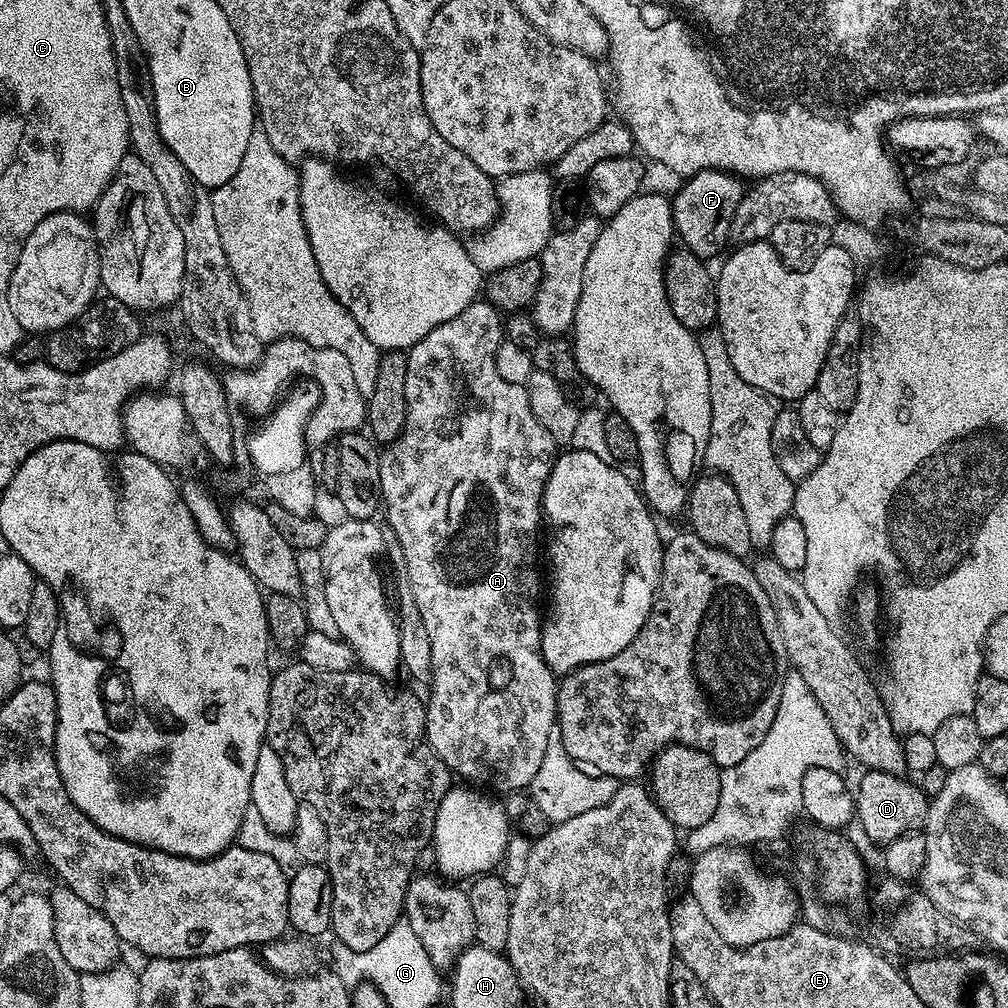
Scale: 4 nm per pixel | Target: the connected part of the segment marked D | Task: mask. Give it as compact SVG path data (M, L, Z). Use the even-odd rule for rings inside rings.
M865 771L860 780L860 789L854 792L855 819L859 822L860 828L879 846L887 846L894 838L898 838L907 832L920 832L926 822L928 813L928 801L930 797L923 792L919 783L909 781L903 776L895 776L884 772Z

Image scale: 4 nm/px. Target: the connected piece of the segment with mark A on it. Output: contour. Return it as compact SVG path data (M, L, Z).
M477 298L458 318L434 326L426 338L422 338L407 349L408 369L406 370L406 398L408 413L404 433L387 445L380 454L380 498L383 515L388 515L388 524L396 535L398 550L406 558L406 574L410 590L414 592L414 602L422 622L426 625L426 634L430 634L430 658L432 659L432 701L429 699L424 714L424 735L428 747L436 751L436 756L448 767L449 773L461 776L461 781L471 782L476 786L497 788L503 794L519 793L534 782L538 766L542 766L542 757L546 755L546 746L550 734L557 727L556 689L557 673L551 672L540 653L540 625L542 608L536 605L540 596L540 572L536 569L536 539L542 532L542 509L544 506L544 487L552 469L552 461L558 452L556 441L546 434L542 422L534 418L530 410L530 398L525 385L506 382L496 369L496 355L506 333L502 327L501 313L489 304L487 299Z

